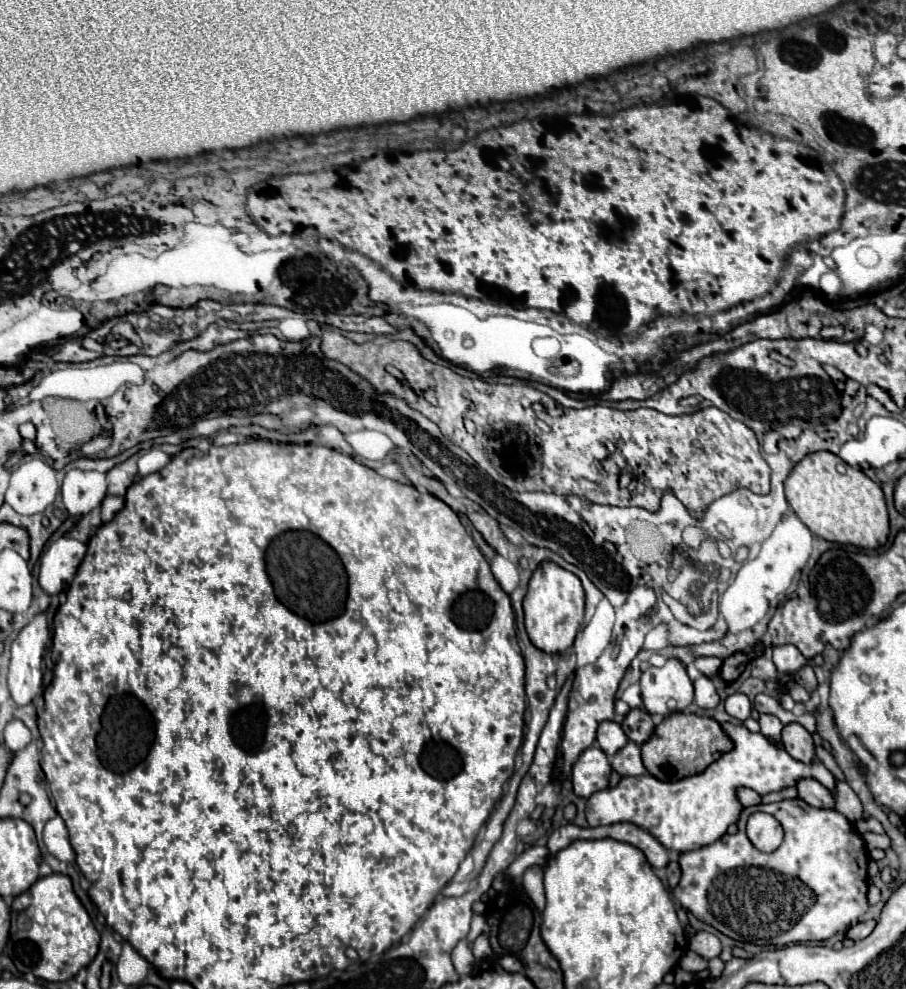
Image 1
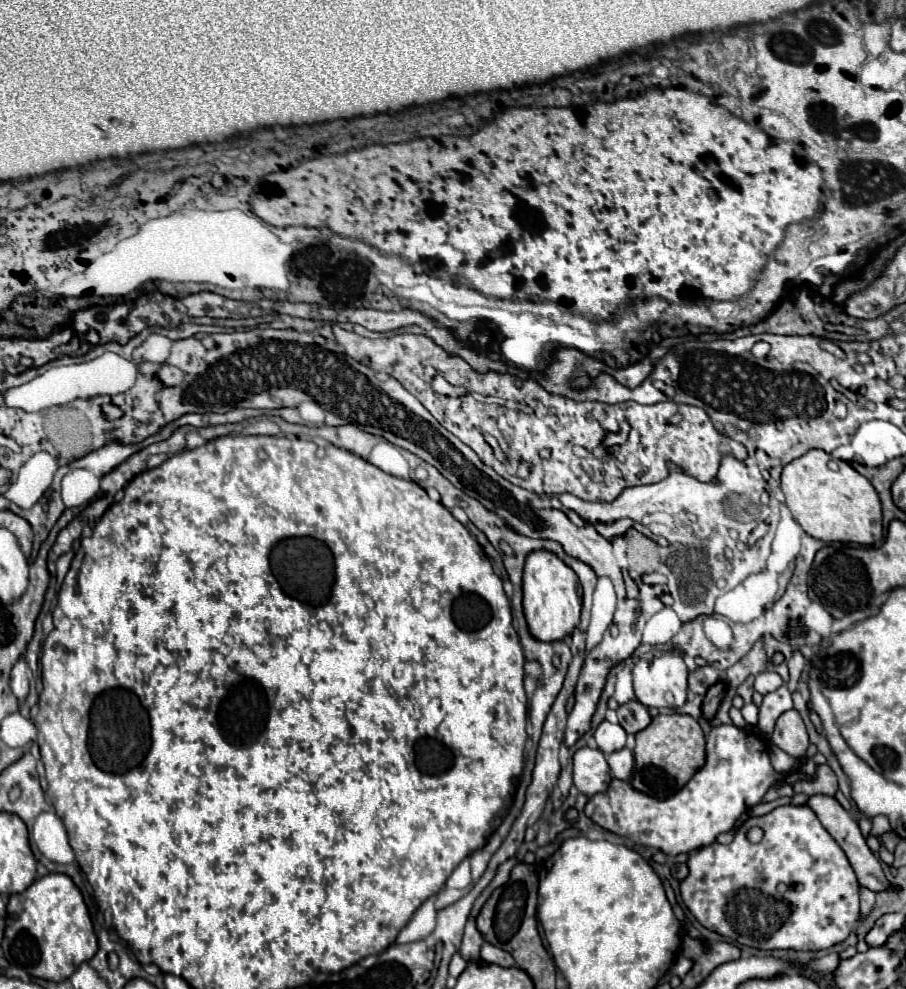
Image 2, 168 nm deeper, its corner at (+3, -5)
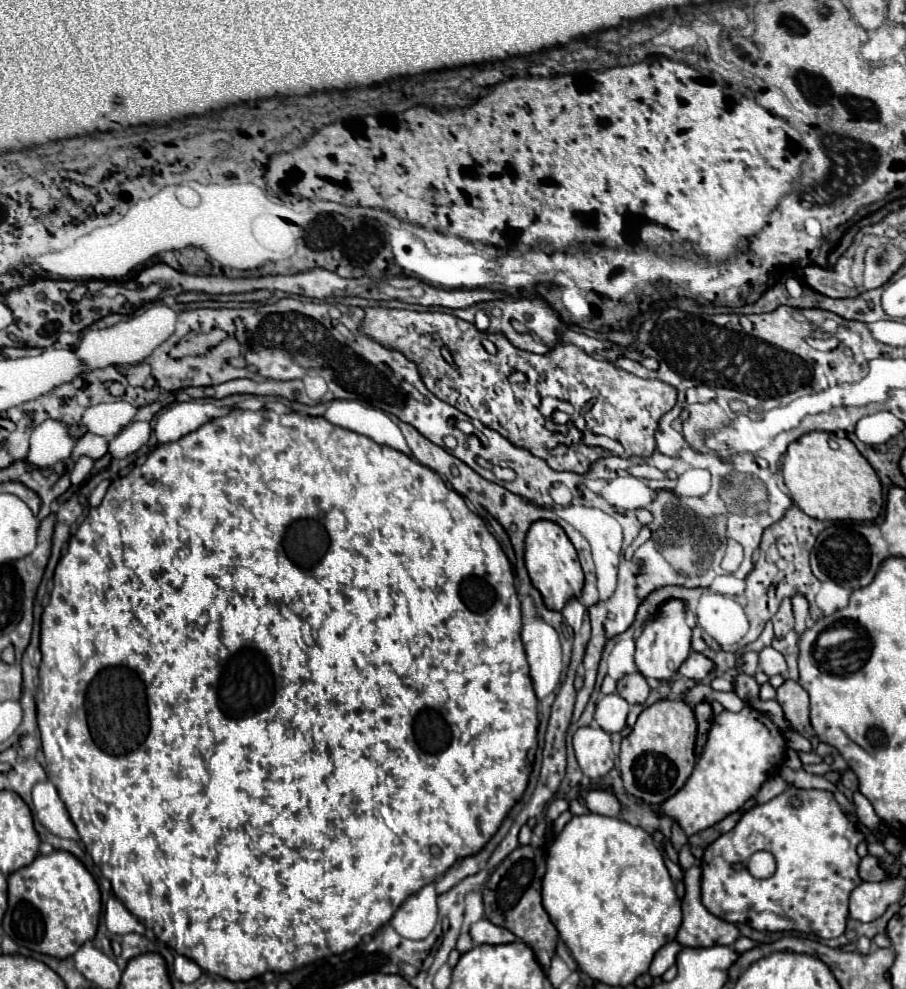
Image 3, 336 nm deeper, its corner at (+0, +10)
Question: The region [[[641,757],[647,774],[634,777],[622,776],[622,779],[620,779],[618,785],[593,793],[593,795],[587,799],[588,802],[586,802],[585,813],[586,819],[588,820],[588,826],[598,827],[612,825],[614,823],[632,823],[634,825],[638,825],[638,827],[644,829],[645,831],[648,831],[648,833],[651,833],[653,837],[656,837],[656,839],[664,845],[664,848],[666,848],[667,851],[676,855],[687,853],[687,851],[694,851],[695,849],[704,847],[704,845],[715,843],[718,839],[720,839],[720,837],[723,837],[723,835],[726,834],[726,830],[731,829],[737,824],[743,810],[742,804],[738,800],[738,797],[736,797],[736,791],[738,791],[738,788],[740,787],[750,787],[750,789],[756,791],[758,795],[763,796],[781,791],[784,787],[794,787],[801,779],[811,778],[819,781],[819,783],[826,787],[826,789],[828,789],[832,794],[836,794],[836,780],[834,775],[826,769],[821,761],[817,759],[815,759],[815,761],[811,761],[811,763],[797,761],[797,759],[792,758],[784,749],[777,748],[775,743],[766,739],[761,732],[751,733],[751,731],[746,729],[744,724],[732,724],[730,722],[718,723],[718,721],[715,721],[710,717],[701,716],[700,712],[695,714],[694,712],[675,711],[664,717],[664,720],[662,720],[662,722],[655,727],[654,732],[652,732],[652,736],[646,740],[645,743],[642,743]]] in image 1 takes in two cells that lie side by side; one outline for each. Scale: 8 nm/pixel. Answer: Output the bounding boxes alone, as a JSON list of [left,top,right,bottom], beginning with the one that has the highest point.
[[641,711,732,782],[586,722,836,855]]

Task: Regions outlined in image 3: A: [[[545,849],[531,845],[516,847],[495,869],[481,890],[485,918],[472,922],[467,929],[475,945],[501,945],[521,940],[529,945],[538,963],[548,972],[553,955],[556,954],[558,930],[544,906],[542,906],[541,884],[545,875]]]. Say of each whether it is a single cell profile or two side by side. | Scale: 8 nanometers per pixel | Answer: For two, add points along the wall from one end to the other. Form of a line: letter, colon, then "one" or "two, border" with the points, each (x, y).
A: two, border (485, 918), (487, 917), (492, 922), (507, 928), (517, 939)

